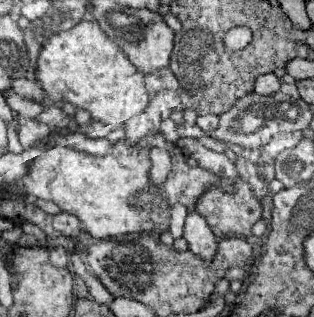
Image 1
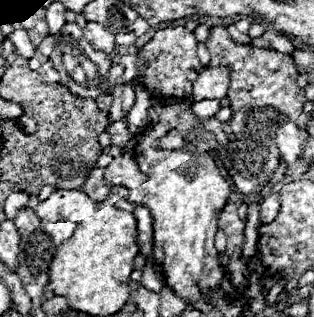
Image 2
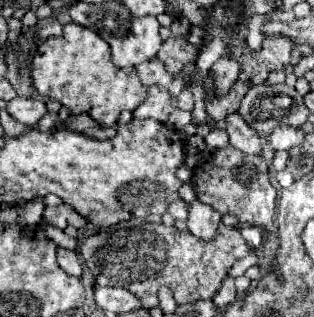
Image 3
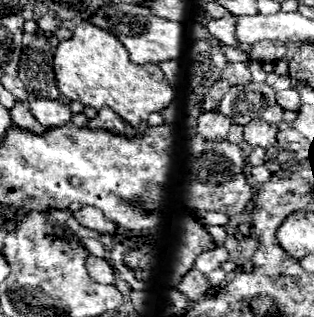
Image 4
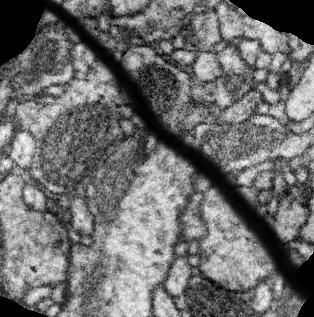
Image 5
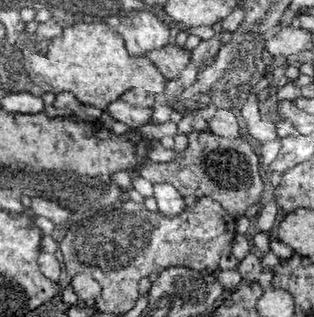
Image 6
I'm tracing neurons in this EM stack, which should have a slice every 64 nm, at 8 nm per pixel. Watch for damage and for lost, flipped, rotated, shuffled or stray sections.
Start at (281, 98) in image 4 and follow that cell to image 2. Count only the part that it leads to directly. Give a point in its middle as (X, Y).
(55, 18)

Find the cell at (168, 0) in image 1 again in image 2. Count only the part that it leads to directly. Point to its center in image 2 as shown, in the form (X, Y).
(16, 200)

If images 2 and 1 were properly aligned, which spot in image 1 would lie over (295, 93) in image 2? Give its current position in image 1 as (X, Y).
(157, 305)

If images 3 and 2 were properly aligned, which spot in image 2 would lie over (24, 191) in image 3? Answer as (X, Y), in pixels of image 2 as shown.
(223, 274)

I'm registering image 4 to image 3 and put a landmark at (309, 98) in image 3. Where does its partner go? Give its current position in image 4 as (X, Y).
(290, 95)

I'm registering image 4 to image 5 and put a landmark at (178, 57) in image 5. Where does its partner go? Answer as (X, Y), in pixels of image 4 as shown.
(256, 160)

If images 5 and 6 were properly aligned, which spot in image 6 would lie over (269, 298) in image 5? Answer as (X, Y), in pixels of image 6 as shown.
(50, 21)

